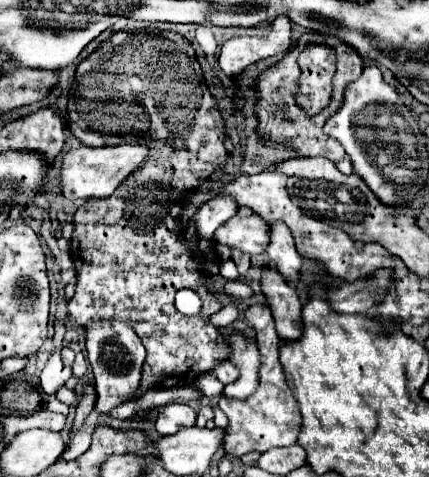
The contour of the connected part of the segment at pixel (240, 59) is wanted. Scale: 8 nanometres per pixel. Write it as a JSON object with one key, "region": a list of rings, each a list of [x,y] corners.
{"region":[[[280,16],[272,24],[272,32],[266,38],[230,38],[222,46],[222,56],[220,56],[220,66],[226,76],[236,78],[242,74],[250,64],[266,60],[270,56],[276,56],[290,46],[290,36],[292,36],[292,26],[286,16]]]}

